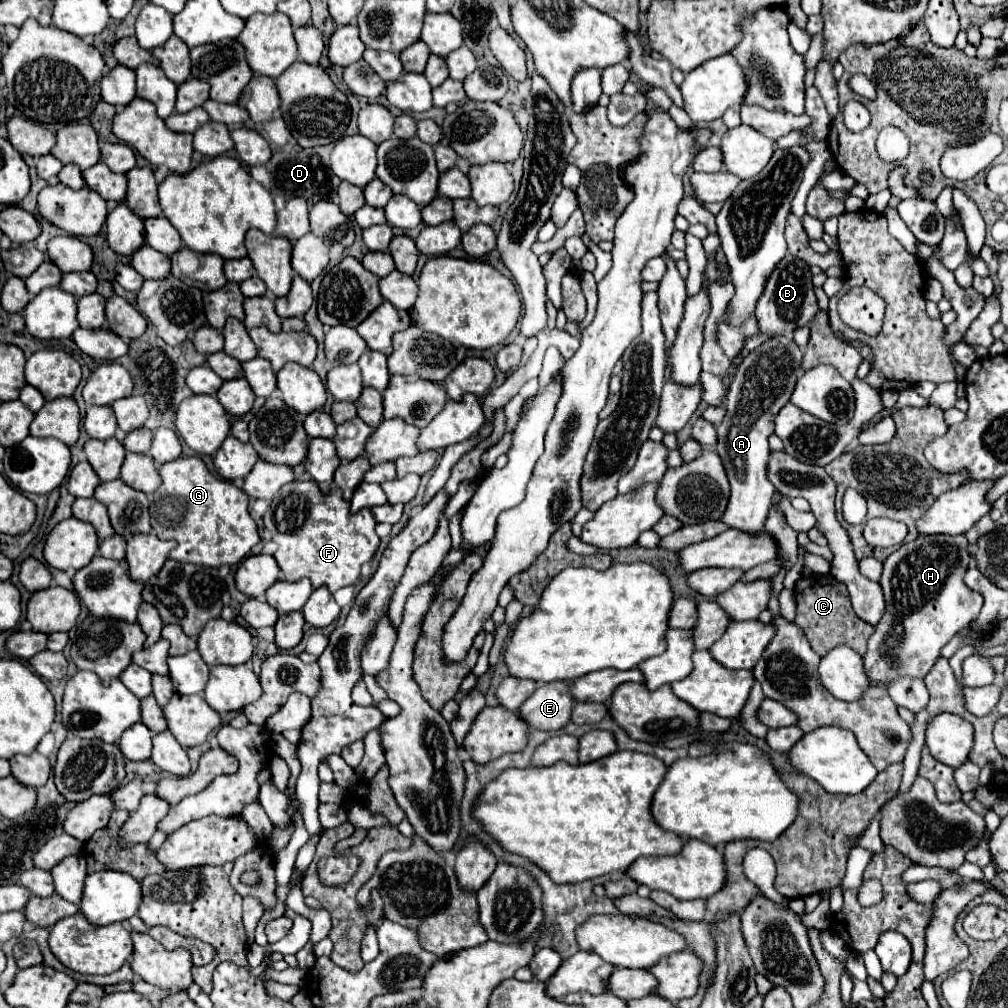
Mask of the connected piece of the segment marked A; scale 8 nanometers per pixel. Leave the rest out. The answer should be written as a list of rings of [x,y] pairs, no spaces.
[[[772,336],[768,342],[764,342],[754,352],[750,352],[736,370],[736,376],[732,380],[730,392],[724,402],[726,416],[724,416],[722,424],[718,426],[718,446],[716,446],[716,452],[722,458],[722,464],[726,468],[726,474],[728,474],[730,486],[732,486],[728,508],[722,516],[722,520],[730,528],[738,528],[744,532],[764,530],[764,520],[768,516],[768,508],[770,508],[772,494],[774,494],[774,486],[768,480],[768,462],[770,462],[768,438],[774,434],[776,414],[780,412],[782,406],[786,406],[790,402],[794,384],[796,384],[796,370],[800,368],[800,364],[802,364],[802,352],[800,352],[798,344],[788,336]]]

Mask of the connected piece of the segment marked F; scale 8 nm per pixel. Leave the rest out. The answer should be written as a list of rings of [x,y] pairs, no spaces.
[[[290,482],[272,500],[270,514],[264,516],[264,526],[278,544],[274,558],[288,582],[310,578],[314,588],[328,586],[334,594],[342,586],[350,586],[360,578],[360,568],[368,562],[380,538],[374,532],[376,520],[368,508],[350,514],[350,502],[342,498],[340,488],[322,494],[316,482]]]

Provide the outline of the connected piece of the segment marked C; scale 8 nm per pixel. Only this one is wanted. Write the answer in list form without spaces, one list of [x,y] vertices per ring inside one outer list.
[[[812,574],[808,578],[802,578],[796,584],[794,592],[796,592],[796,602],[798,602],[794,624],[804,630],[814,652],[818,652],[820,656],[826,656],[832,648],[836,648],[840,644],[856,650],[858,654],[866,652],[866,642],[874,634],[874,626],[860,620],[854,614],[850,596],[848,596],[844,584],[836,582],[830,574],[826,574],[826,576]]]

